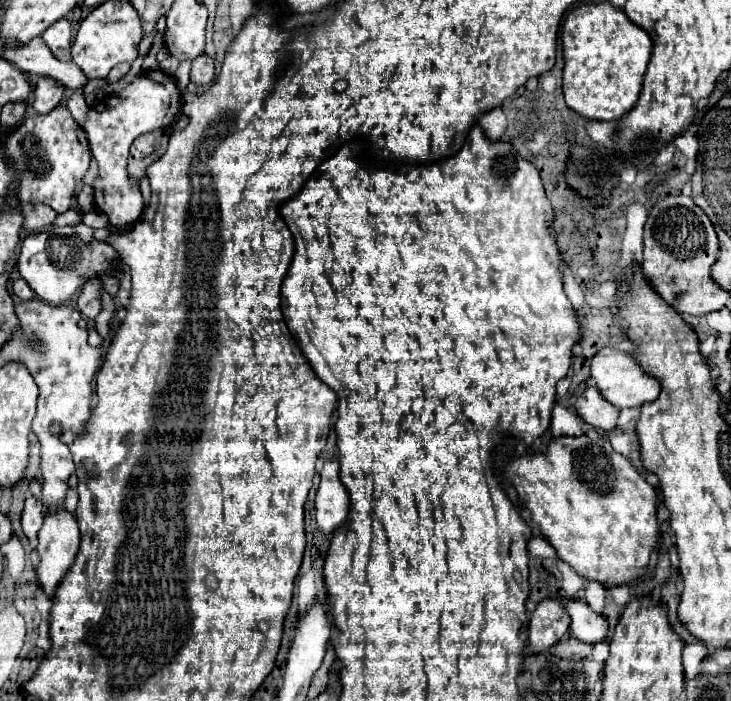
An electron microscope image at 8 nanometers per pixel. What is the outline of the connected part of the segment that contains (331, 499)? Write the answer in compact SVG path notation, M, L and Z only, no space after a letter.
M335 459L327 461L319 475L321 483L315 499L315 519L319 529L325 535L331 535L345 525L349 517L349 495L343 483L339 483L339 465Z

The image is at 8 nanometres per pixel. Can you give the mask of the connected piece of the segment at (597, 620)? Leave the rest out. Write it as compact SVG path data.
M581 599L565 601L565 611L571 617L569 635L585 641L585 643L599 643L607 637L607 621L603 615L589 609L589 605Z

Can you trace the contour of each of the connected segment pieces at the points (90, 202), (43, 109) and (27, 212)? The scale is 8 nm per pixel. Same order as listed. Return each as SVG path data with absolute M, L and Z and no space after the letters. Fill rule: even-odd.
M83 184L81 188L77 190L77 198L85 212L94 209L95 204L90 185Z
M39 77L35 85L35 99L33 107L37 113L47 113L53 111L65 97L65 87L59 85L57 79L51 77Z
M27 203L27 207L21 207L21 213L23 213L23 229L27 233L49 229L57 217L57 213L51 211L51 207L29 205L29 203Z

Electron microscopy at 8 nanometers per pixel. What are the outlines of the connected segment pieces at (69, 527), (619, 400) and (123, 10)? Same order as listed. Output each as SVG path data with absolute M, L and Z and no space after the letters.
M55 511L55 515L47 515L45 523L39 531L39 545L37 545L37 553L39 553L39 565L37 565L37 581L39 587L53 599L55 597L55 589L59 585L59 581L63 581L63 577L67 575L67 571L71 569L77 551L79 551L79 543L81 543L81 535L79 535L79 527L75 523L75 517L71 513L65 511Z
M605 347L599 353L593 355L591 359L591 377L597 383L599 393L617 409L623 407L641 407L647 401L653 401L659 397L659 381L649 377L645 371L641 371L641 367L637 367L637 363L633 361L633 357L629 353Z
M105 1L81 23L75 43L71 47L71 57L75 65L83 69L89 80L105 78L109 75L111 67L115 67L117 63L121 61L131 63L131 59L135 61L141 37L143 37L141 21L133 5L121 1Z

